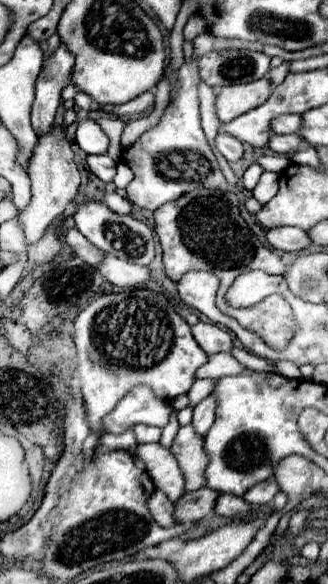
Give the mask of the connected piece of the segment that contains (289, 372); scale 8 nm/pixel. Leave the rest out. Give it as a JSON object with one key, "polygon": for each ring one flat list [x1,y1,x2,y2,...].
{"polygon":[[277,361,273,362,275,364,275,369,277,370,277,373,285,376,286,378,299,378,301,377,301,373,299,368,293,364,290,361]]}

